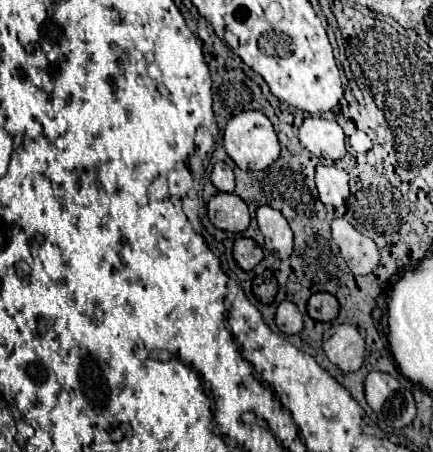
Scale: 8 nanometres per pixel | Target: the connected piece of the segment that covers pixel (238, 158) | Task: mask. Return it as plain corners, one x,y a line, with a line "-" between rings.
245,111
233,117
225,127
223,147
243,171
265,169
279,157
279,139
261,111

